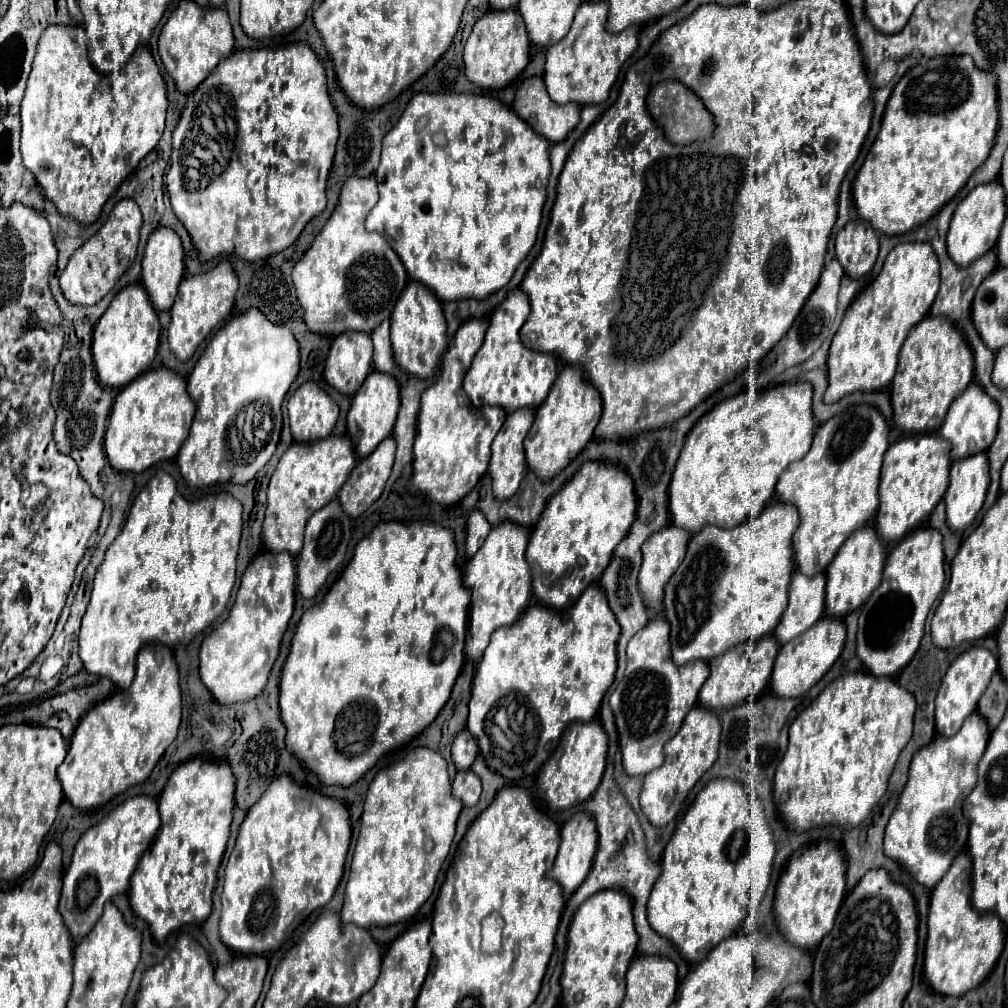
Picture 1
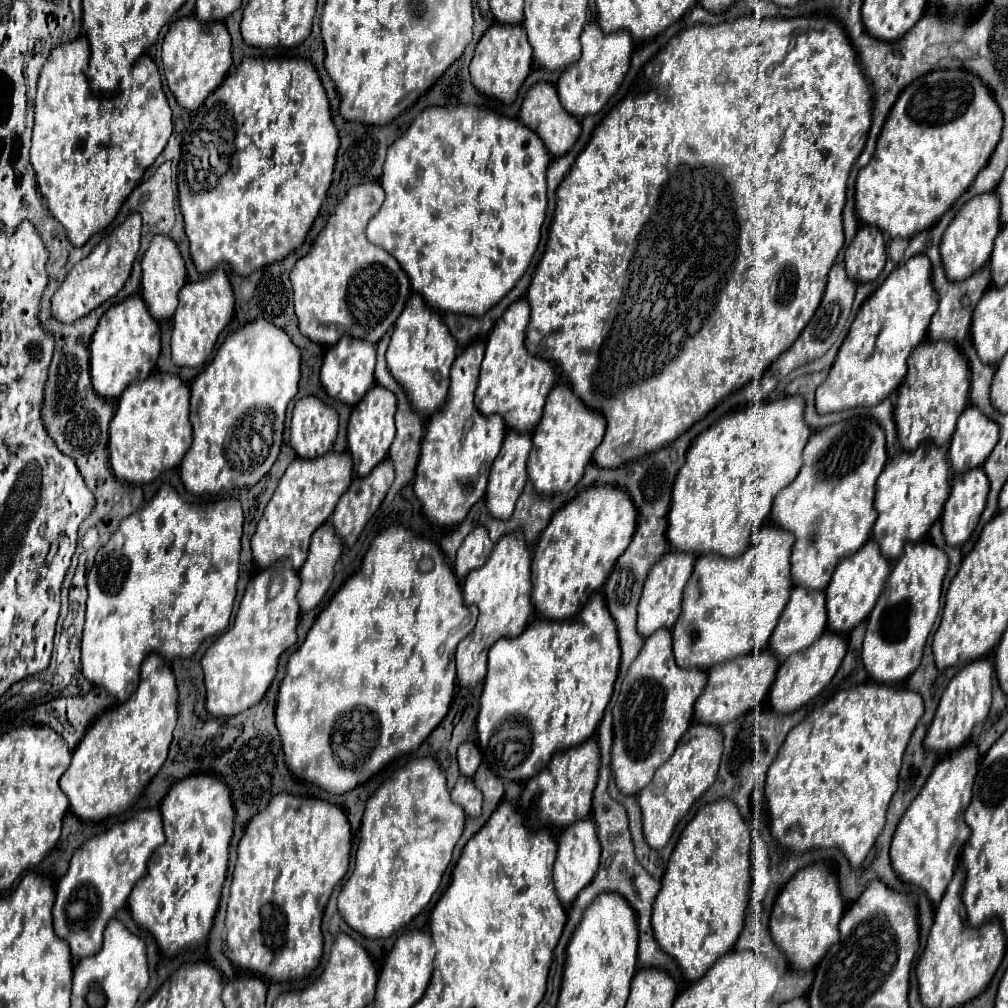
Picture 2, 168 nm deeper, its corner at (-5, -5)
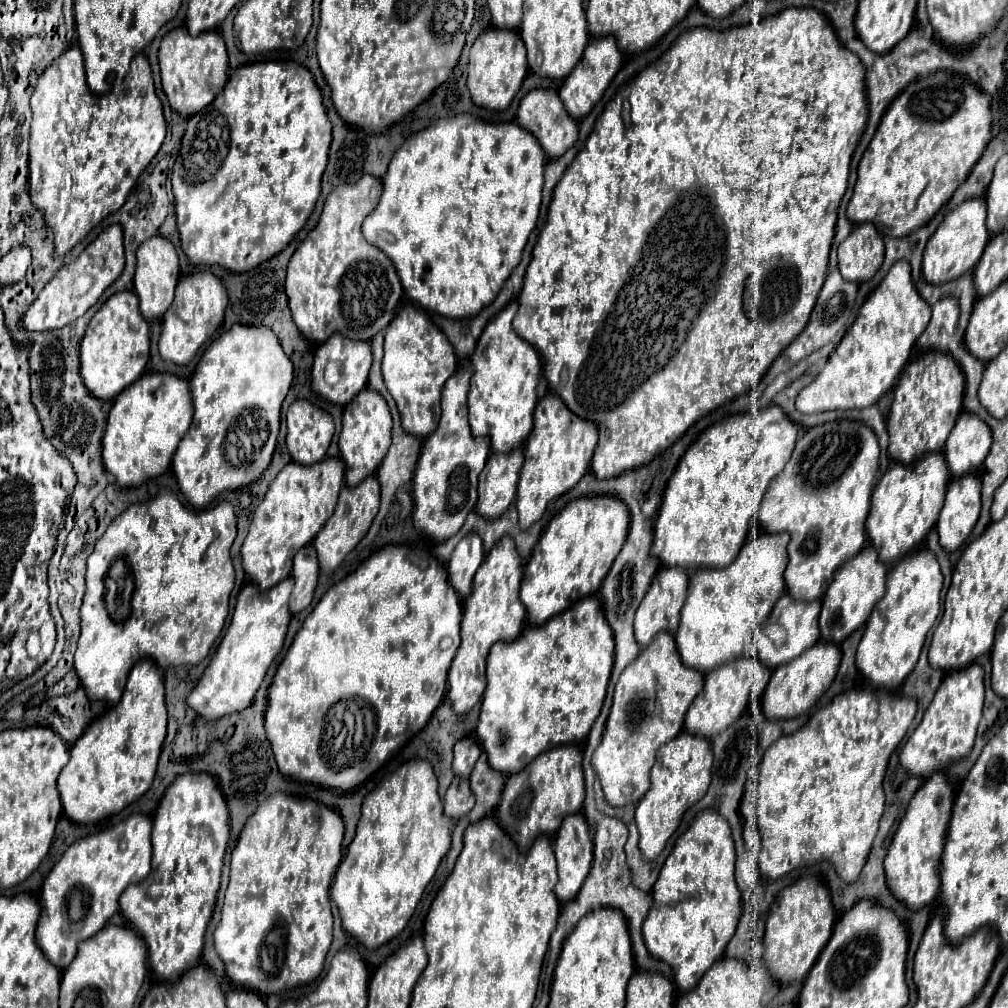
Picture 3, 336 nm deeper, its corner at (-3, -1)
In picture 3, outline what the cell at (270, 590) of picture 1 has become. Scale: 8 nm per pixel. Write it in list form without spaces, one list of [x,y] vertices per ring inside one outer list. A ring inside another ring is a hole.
[[[289,577],[267,591],[259,591],[255,585],[243,587],[243,591],[237,597],[229,629],[225,631],[197,687],[187,697],[187,703],[199,717],[207,721],[217,721],[225,715],[243,711],[253,703],[253,697],[269,665],[273,663],[275,655],[281,651],[285,641],[285,633],[291,619],[291,613],[287,609],[287,601],[293,589],[291,581],[293,579]]]

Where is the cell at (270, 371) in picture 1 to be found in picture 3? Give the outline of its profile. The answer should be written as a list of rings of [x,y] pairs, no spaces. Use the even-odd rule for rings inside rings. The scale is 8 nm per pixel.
[[[233,325],[207,347],[189,381],[195,409],[193,421],[173,455],[173,471],[179,489],[193,507],[205,507],[219,493],[241,489],[263,475],[263,471],[271,463],[277,445],[279,411],[291,383],[293,363],[285,355],[275,333],[267,327]]]

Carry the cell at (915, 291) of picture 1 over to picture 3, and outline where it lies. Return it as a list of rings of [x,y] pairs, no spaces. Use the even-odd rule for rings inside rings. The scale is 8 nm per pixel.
[[[897,261],[881,285],[863,303],[855,323],[831,353],[825,369],[797,395],[799,413],[823,413],[833,409],[863,409],[875,405],[897,381],[917,337],[931,319],[929,305],[919,297],[911,281],[907,261]]]

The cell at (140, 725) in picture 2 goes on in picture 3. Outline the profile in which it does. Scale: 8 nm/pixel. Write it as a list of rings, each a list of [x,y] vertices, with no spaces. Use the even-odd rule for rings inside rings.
[[[143,659],[135,663],[135,667],[131,669],[121,701],[109,713],[95,719],[95,723],[91,723],[87,731],[71,747],[71,759],[57,779],[57,789],[61,793],[65,815],[75,823],[95,823],[113,813],[119,813],[129,803],[137,801],[153,783],[165,733],[167,733],[167,707],[165,707],[163,675],[155,665],[155,661]]]

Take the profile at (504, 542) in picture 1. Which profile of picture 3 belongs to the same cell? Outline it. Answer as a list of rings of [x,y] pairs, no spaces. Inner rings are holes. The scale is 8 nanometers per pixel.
[[[503,537],[491,553],[481,563],[477,575],[473,593],[463,603],[463,621],[461,621],[461,645],[457,649],[457,655],[449,667],[447,683],[449,691],[447,697],[453,705],[455,715],[465,715],[473,709],[473,705],[483,697],[483,691],[487,687],[485,679],[485,661],[489,655],[489,649],[493,643],[509,643],[519,637],[523,621],[525,621],[525,607],[519,599],[519,585],[523,577],[523,561],[515,549],[515,543],[511,537]]]

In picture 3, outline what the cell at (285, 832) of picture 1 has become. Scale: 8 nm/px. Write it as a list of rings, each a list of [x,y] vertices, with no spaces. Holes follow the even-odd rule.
[[[275,793],[247,819],[231,853],[231,875],[225,893],[221,921],[215,929],[215,949],[225,963],[231,983],[255,991],[261,997],[315,981],[325,965],[331,945],[329,887],[341,861],[343,819],[323,803]]]

